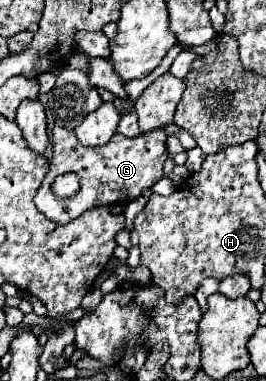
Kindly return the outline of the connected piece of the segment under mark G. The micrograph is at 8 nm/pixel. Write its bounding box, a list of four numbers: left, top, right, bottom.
[34,127,168,223]

